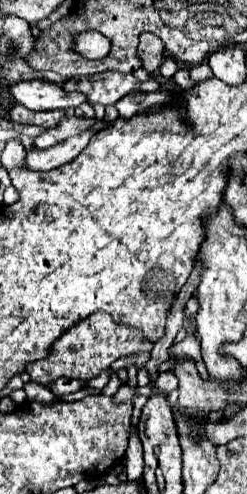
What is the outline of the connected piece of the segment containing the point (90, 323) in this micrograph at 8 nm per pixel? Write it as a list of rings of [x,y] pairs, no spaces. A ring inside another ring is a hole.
[[[101,310],[91,314],[91,318],[77,322],[75,326],[71,326],[71,330],[65,330],[59,336],[59,342],[51,346],[51,354],[47,354],[47,358],[39,362],[31,362],[31,366],[27,366],[27,374],[31,376],[33,382],[41,386],[49,386],[59,378],[89,382],[95,376],[99,376],[103,370],[107,370],[115,360],[137,352],[151,352],[151,348],[153,342],[147,342],[147,338],[143,338],[143,332],[139,328],[119,326],[111,318],[111,314]]]

